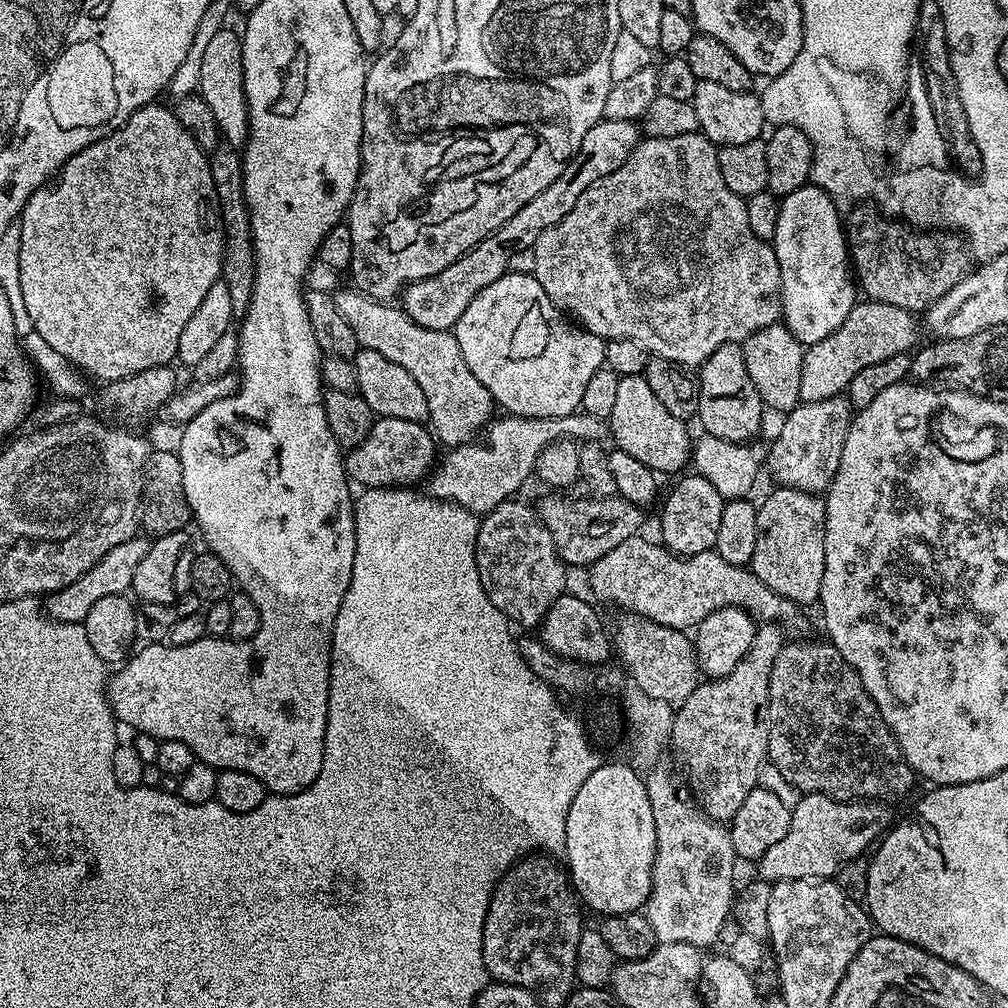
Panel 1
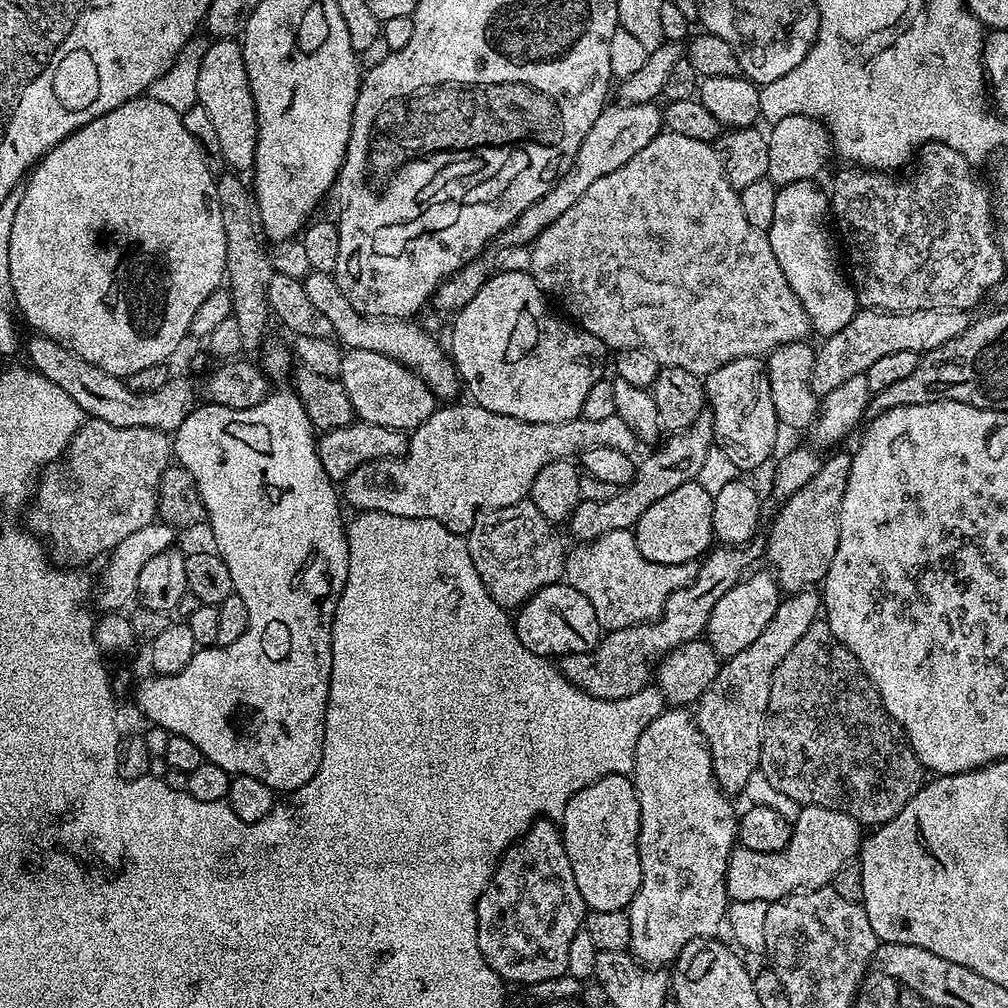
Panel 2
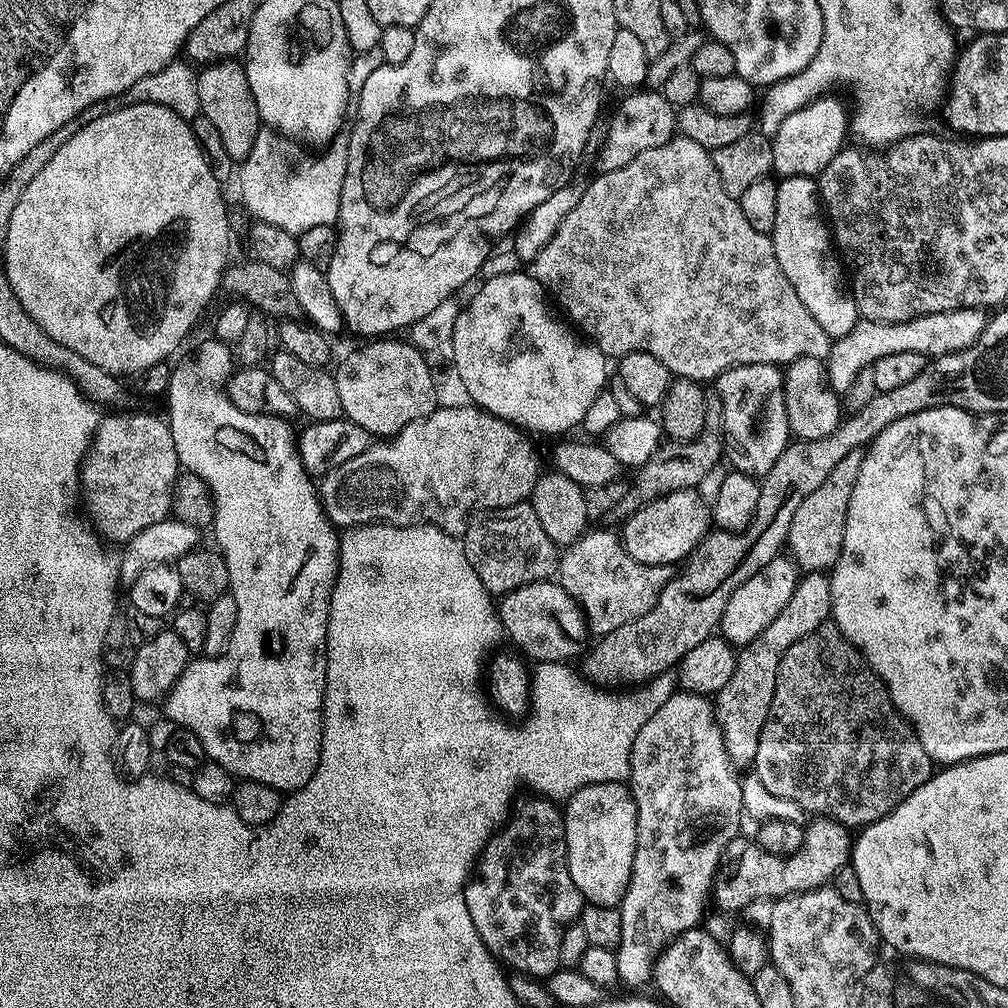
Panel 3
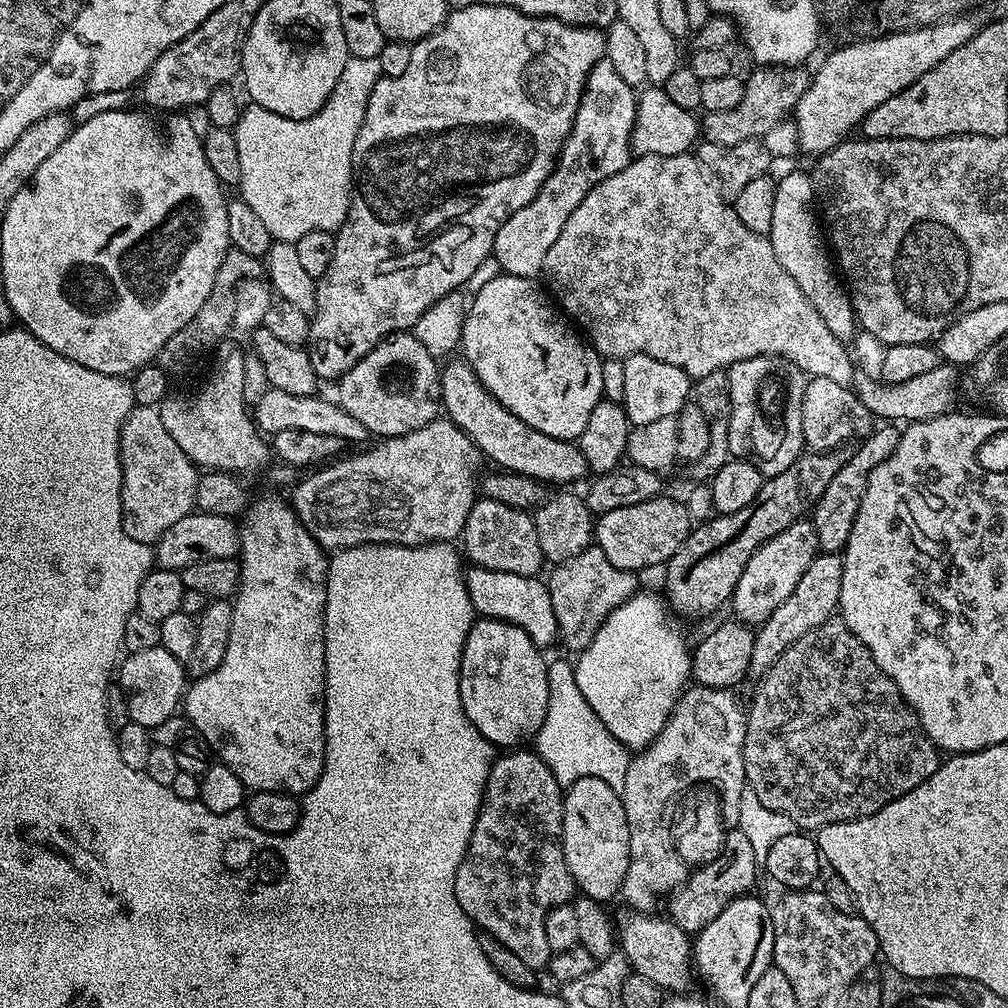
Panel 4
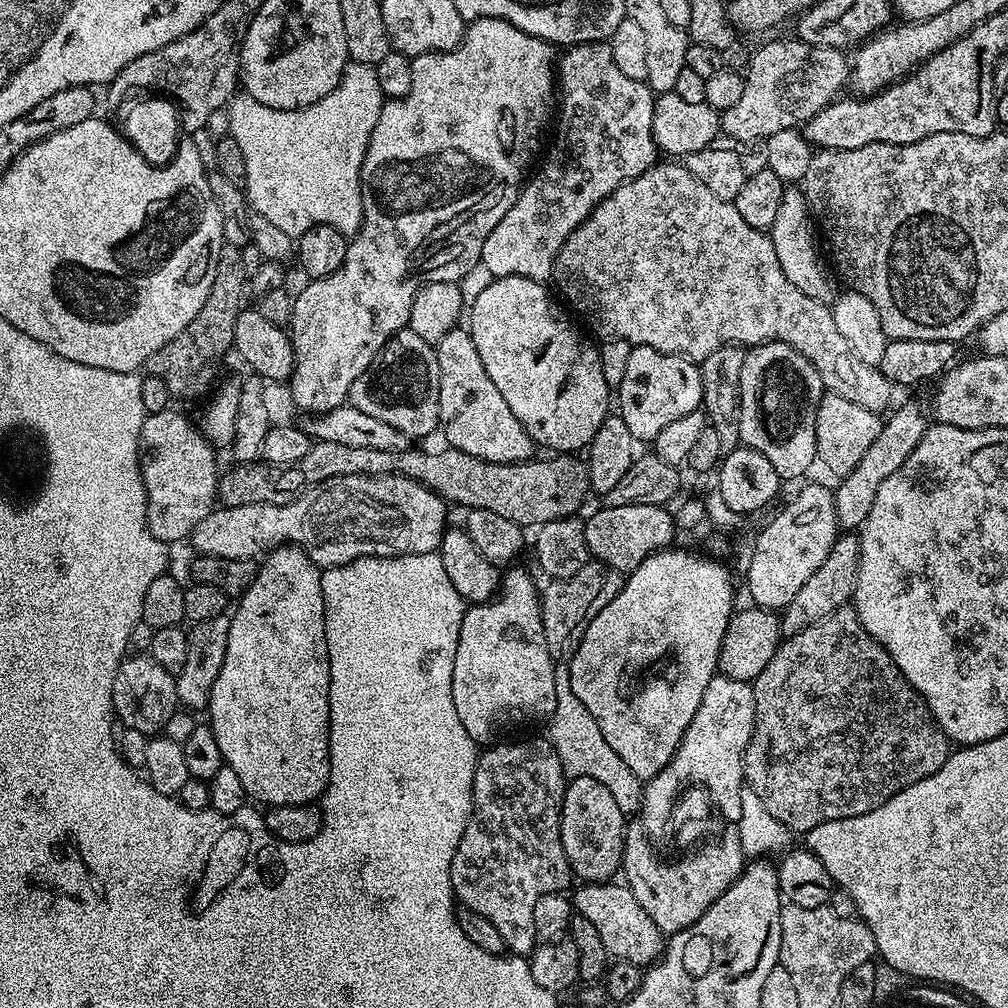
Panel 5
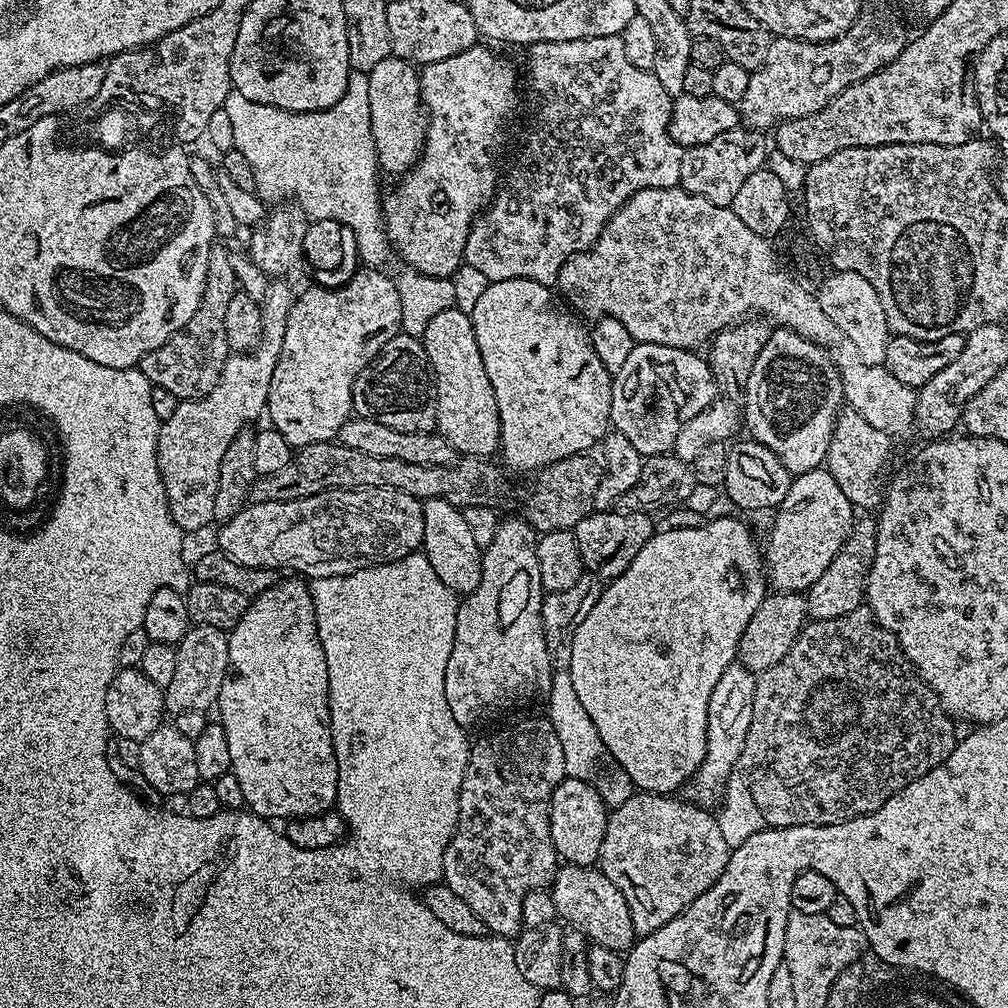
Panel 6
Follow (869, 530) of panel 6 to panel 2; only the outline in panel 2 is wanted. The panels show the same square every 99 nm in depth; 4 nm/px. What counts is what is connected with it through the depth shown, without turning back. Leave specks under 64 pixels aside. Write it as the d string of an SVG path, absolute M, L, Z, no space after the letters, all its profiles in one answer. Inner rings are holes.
M819 591L794 592L781 599L774 618L766 630L738 654L721 663L714 682L700 696L694 708L694 719L712 755L712 769L723 792L743 793L750 774L760 767L760 739L764 733L764 715L770 702L770 682L778 662L790 654L798 638L810 630L814 621L822 616L822 596Z

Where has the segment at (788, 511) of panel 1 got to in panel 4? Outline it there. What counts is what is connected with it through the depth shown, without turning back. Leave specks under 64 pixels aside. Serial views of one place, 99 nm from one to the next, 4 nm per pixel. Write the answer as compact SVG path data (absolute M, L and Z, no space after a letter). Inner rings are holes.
M881 423L859 441L860 449L857 452L853 451L842 466L842 470L834 474L834 482L826 486L826 494L822 494L810 516L812 523L816 525L816 543L820 552L843 553L850 538L850 530L854 530L854 518L858 518L858 506L862 506L862 494L866 494L866 482L874 466L878 466L886 458L890 458L890 454L894 454L900 441L900 434L901 429L895 423Z

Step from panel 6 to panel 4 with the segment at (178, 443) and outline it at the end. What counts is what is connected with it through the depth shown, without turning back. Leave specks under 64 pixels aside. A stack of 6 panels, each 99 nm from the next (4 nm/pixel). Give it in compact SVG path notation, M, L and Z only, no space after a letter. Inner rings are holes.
M133 407L132 413L124 420L120 431L120 461L122 462L122 510L124 511L124 529L130 538L152 546L174 526L174 522L186 518L196 508L196 487L201 478L198 465L188 457L170 438L170 430L162 426L159 407Z

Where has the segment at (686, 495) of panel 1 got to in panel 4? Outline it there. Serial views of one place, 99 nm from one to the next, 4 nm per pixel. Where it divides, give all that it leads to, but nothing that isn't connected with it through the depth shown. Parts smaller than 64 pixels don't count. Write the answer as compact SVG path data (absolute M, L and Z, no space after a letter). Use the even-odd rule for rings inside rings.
M661 494L650 502L638 502L638 506L622 506L622 510L599 513L594 524L594 544L610 562L614 562L614 566L639 573L640 568L648 568L651 564L667 565L674 550L682 546L693 527L694 522L688 517L683 503Z

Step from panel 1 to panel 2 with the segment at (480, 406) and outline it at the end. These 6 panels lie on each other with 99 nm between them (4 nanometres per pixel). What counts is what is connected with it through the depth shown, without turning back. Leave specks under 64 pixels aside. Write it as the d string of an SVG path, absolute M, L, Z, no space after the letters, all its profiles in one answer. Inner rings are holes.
M310 271L302 283L310 302L314 302L314 306L329 320L333 337L345 349L374 350L378 354L386 354L386 358L402 362L424 379L437 401L452 402L459 397L456 395L462 392L462 381L456 373L456 363L452 361L445 345L443 348L426 329L412 324L416 322L411 319L386 320L375 316L361 316L358 310L354 310L354 306L350 306L350 298L346 298L346 294L342 294L342 290L336 285L335 275Z

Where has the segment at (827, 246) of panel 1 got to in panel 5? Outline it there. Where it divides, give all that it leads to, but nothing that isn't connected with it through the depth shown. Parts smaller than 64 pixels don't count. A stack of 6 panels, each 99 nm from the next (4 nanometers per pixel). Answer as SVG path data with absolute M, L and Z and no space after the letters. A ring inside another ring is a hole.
M796 186L785 187L782 194L782 203L778 214L774 218L774 226L770 230L774 254L778 254L778 262L785 272L786 278L806 294L806 298L814 298L819 304L831 306L838 295L837 281L830 271L830 264L827 259L820 257L820 248L816 245L818 240L818 228L814 223L811 208L808 207L808 199L803 191Z

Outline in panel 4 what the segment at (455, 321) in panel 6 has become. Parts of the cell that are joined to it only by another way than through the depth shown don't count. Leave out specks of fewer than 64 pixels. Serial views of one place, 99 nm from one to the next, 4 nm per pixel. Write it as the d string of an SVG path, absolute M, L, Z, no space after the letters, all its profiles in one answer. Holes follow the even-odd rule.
M452 358L447 361L448 365L443 365L440 373L440 398L443 411L447 419L453 420L459 428L468 435L478 446L483 457L493 460L497 469L505 472L517 472L523 476L529 476L535 480L543 482L545 485L556 484L552 486L572 486L575 480L580 480L588 472L588 464L584 461L584 456L580 453L579 443L570 440L559 440L550 438L522 422L510 410L506 410L484 389L482 382L474 374L474 370L463 358Z

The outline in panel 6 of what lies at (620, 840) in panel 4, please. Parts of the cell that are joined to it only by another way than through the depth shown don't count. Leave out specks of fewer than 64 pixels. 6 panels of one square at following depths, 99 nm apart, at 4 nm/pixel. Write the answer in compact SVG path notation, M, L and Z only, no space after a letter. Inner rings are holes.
M570 776L554 790L550 802L550 838L556 847L557 857L564 864L592 866L599 861L609 811L595 783Z

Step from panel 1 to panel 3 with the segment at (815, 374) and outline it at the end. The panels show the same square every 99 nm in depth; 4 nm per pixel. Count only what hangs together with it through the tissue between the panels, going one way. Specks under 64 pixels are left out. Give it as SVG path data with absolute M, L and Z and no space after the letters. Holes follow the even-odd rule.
M959 308L953 312L926 314L897 324L883 324L862 318L854 326L854 330L850 330L850 334L832 340L832 349L826 357L828 385L838 394L846 394L850 386L854 386L858 374L872 367L874 362L878 362L878 358L886 358L886 354L913 353L935 358L969 348L982 334L988 322L989 317L983 308Z

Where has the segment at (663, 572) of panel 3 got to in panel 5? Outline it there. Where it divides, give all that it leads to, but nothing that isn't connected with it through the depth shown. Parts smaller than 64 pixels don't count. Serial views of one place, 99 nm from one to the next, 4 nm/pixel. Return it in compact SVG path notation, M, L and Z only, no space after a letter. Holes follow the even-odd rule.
M592 558L582 566L582 570L578 570L578 574L565 580L549 579L545 588L543 585L540 621L544 627L546 650L550 650L553 661L567 662L572 659L586 634L586 626L590 626L590 622L596 617L598 610L602 610L602 606L614 602L624 582L625 577L621 572L602 563L601 560Z

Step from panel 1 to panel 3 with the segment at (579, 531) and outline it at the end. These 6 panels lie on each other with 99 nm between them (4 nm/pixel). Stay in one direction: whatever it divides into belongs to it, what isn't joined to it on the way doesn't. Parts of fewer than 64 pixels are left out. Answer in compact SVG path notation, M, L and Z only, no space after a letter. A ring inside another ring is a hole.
M715 390L705 391L704 397L706 398L706 426L700 437L683 445L679 449L680 456L664 456L665 454L651 456L635 473L636 481L631 481L622 502L618 502L615 510L617 517L632 516L642 505L657 500L659 496L674 494L678 490L686 490L687 488L699 489L702 478L706 478L706 474L710 474L710 470L714 470L721 463L720 460L726 452L722 431L724 427L722 398L720 393Z

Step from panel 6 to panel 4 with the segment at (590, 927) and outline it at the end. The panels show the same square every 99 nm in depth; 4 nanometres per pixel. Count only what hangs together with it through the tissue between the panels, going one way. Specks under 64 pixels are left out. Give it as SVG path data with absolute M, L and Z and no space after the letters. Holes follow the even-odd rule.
M631 910L625 913L625 916L618 920L618 948L627 958L629 969L642 974L642 978L650 978L650 982L664 989L665 993L683 993L684 987L694 980L693 941L689 933L682 931L671 918L663 915L660 917L660 914Z

